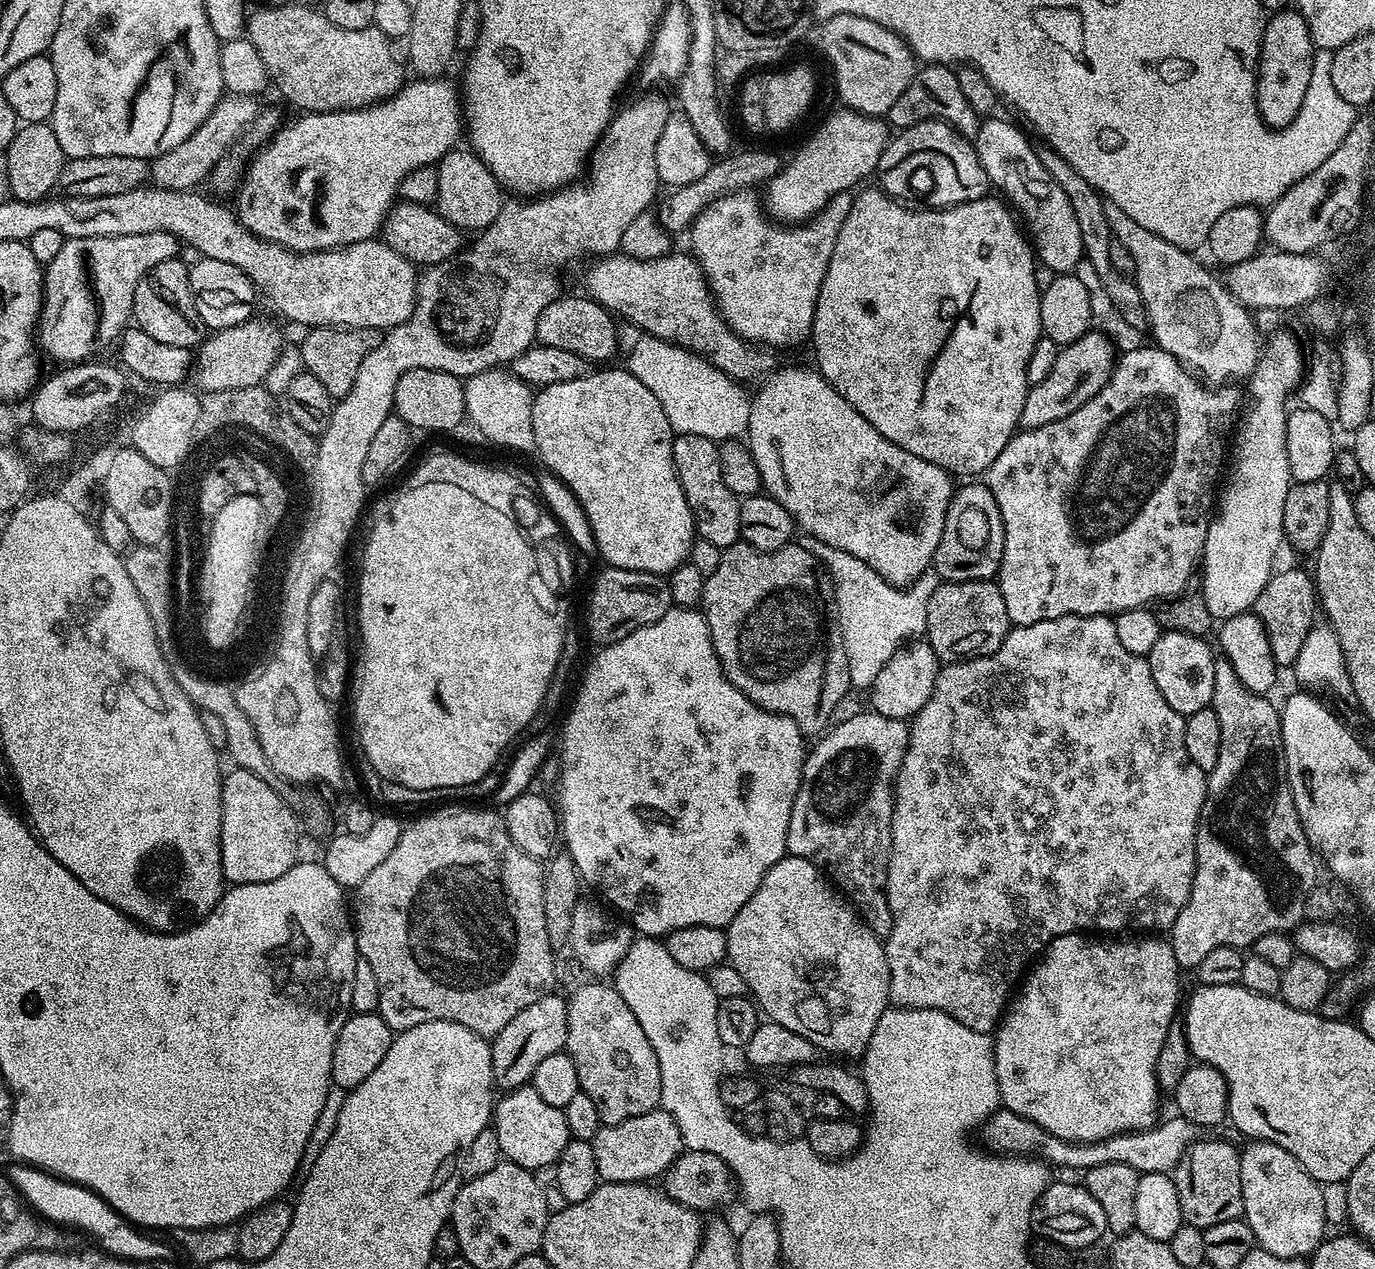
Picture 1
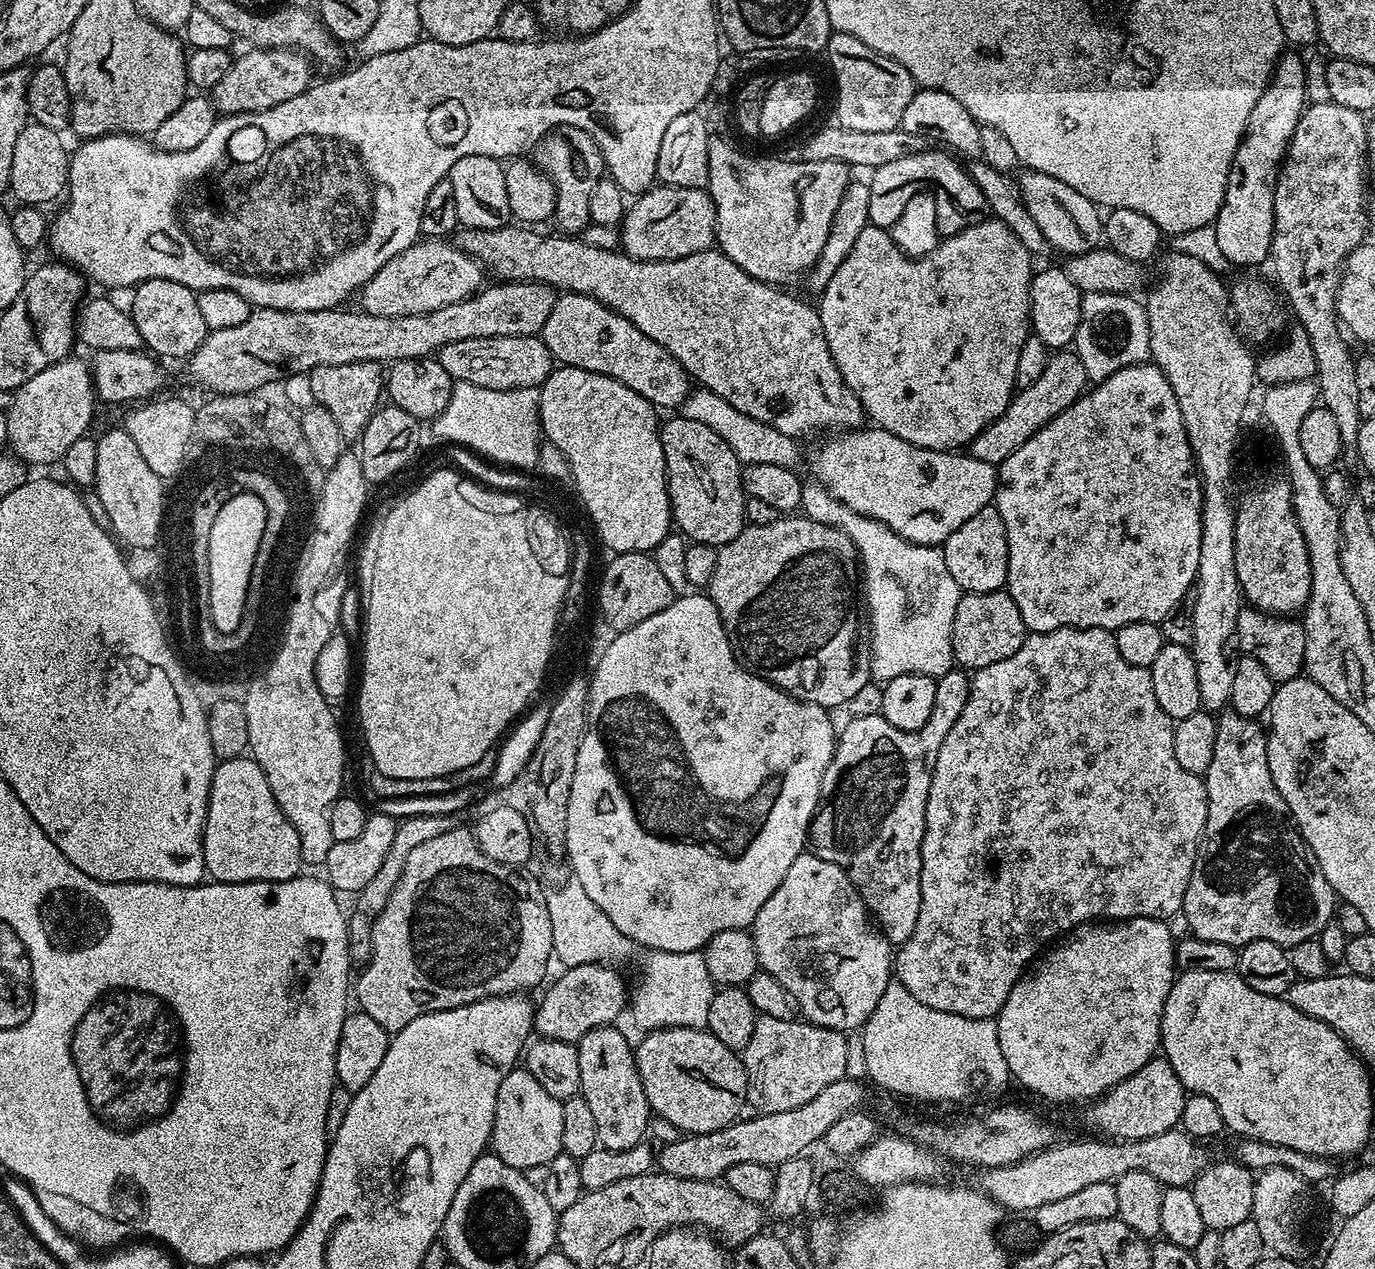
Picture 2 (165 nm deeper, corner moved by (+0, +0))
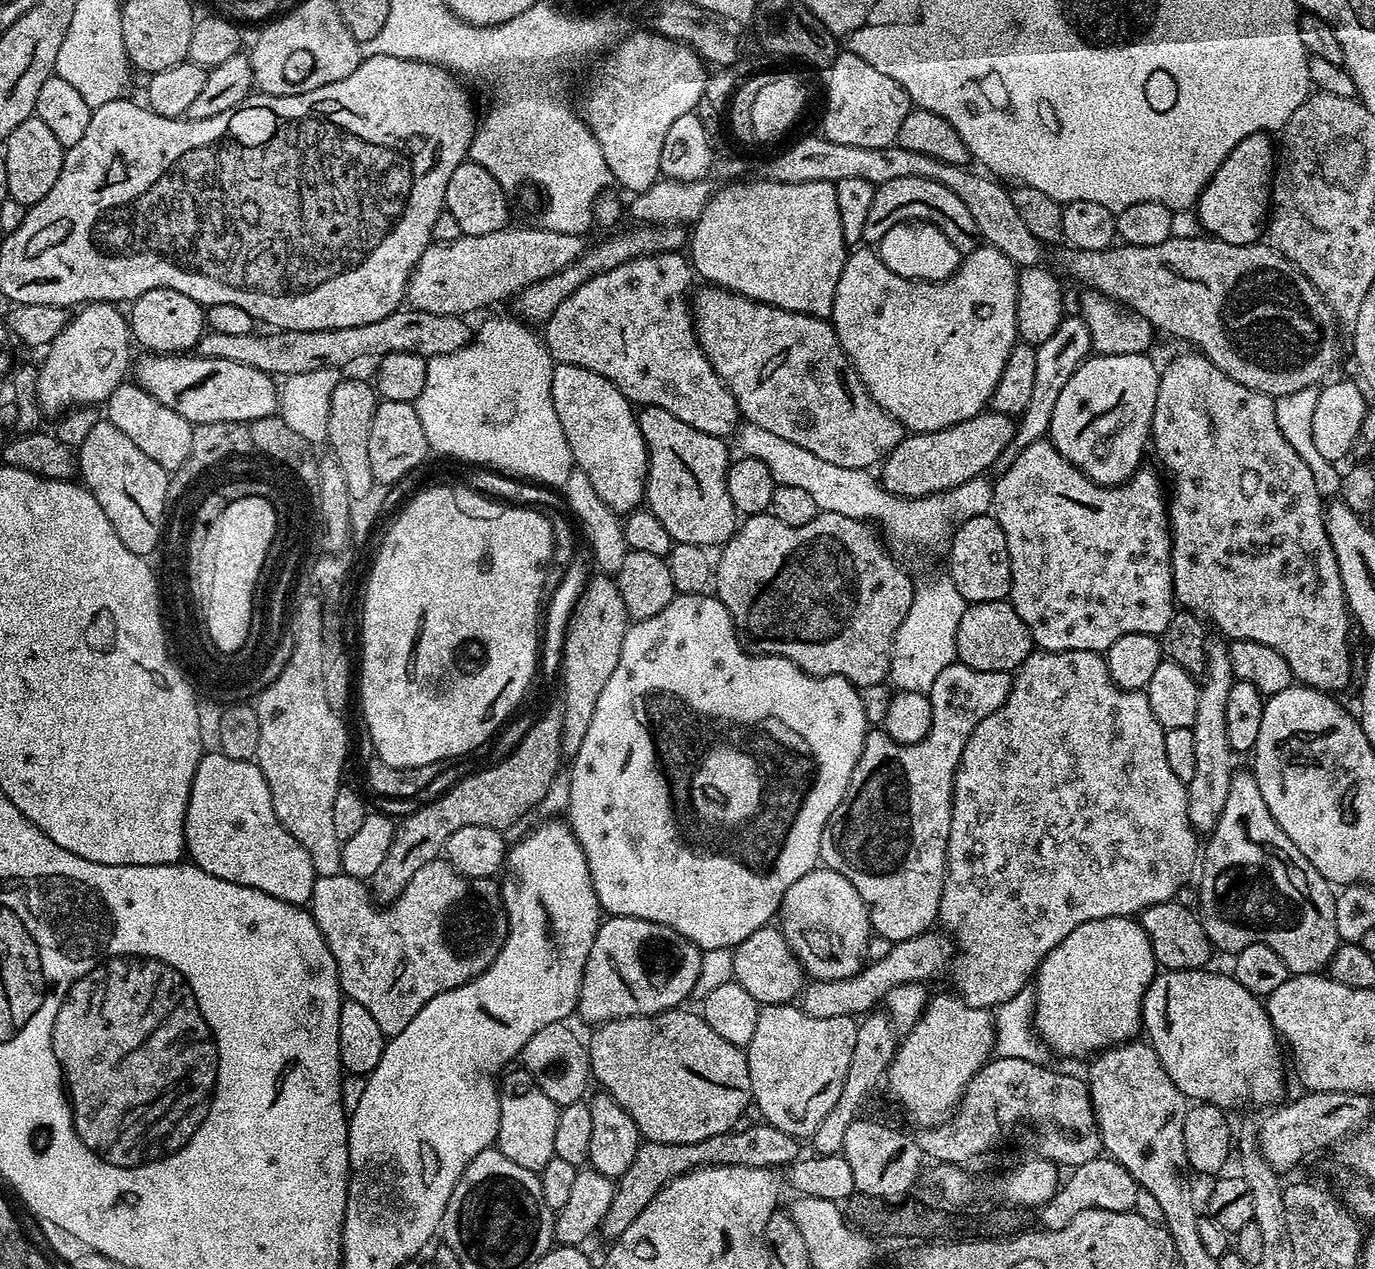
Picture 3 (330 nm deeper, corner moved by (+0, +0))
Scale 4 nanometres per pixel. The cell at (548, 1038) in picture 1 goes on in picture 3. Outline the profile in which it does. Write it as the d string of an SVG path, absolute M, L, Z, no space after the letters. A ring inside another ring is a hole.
M608 916L601 923L594 938L594 946L590 946L576 1012L591 1026L605 1024L608 1020L621 1020L627 1016L653 1016L659 1012L669 1012L671 1008L681 1007L685 1003L683 1000L695 993L701 970L701 949L694 942L682 938L682 934L670 926L646 922L642 918Z

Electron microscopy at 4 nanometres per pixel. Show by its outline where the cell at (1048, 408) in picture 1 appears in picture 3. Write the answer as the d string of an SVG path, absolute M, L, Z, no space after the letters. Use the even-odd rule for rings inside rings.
M985 410L949 428L905 435L899 446L884 457L878 479L887 492L909 498L934 496L949 488L957 488L992 468L998 454L1010 445L1016 426L1017 421L1013 417Z

